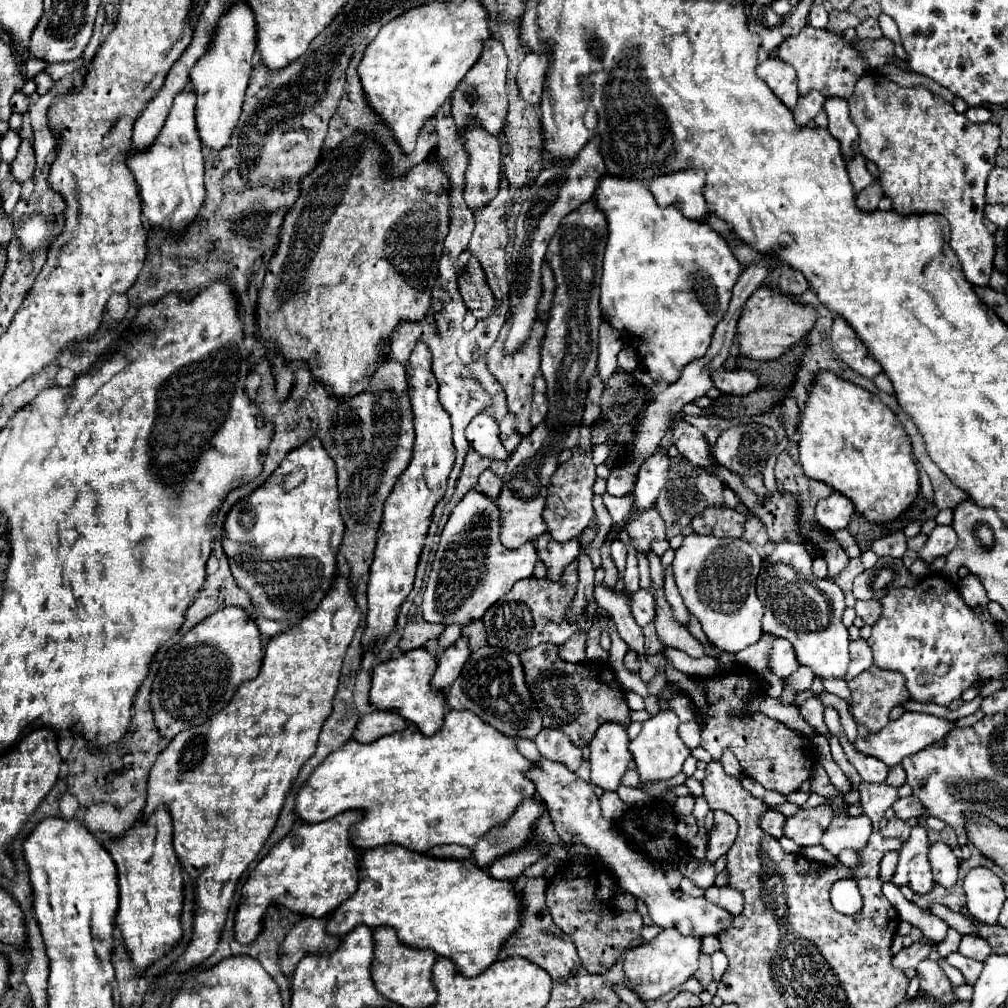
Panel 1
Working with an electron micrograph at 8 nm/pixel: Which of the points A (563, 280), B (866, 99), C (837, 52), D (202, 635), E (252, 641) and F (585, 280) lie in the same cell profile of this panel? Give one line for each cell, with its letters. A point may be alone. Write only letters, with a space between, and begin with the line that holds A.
A F
B
C
D E

